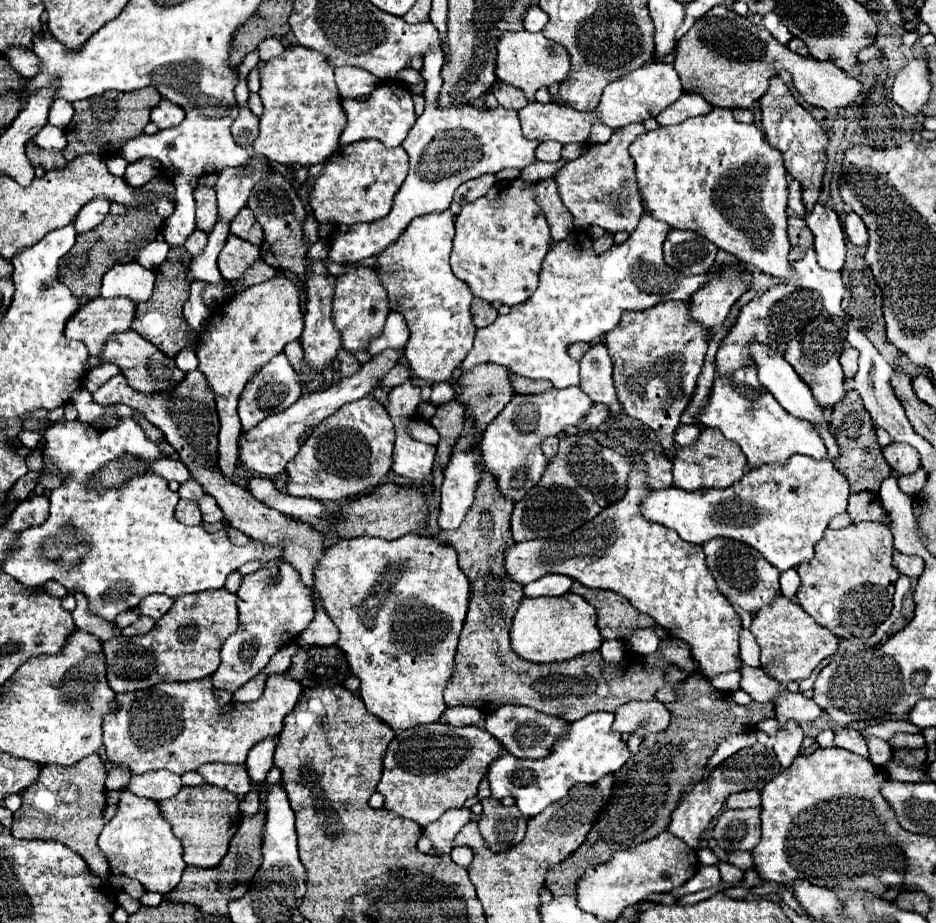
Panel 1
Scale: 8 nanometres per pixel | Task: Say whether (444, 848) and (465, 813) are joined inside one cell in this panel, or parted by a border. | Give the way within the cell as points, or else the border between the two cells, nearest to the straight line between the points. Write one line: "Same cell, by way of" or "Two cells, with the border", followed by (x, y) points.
Same cell, by way of (438, 840)

